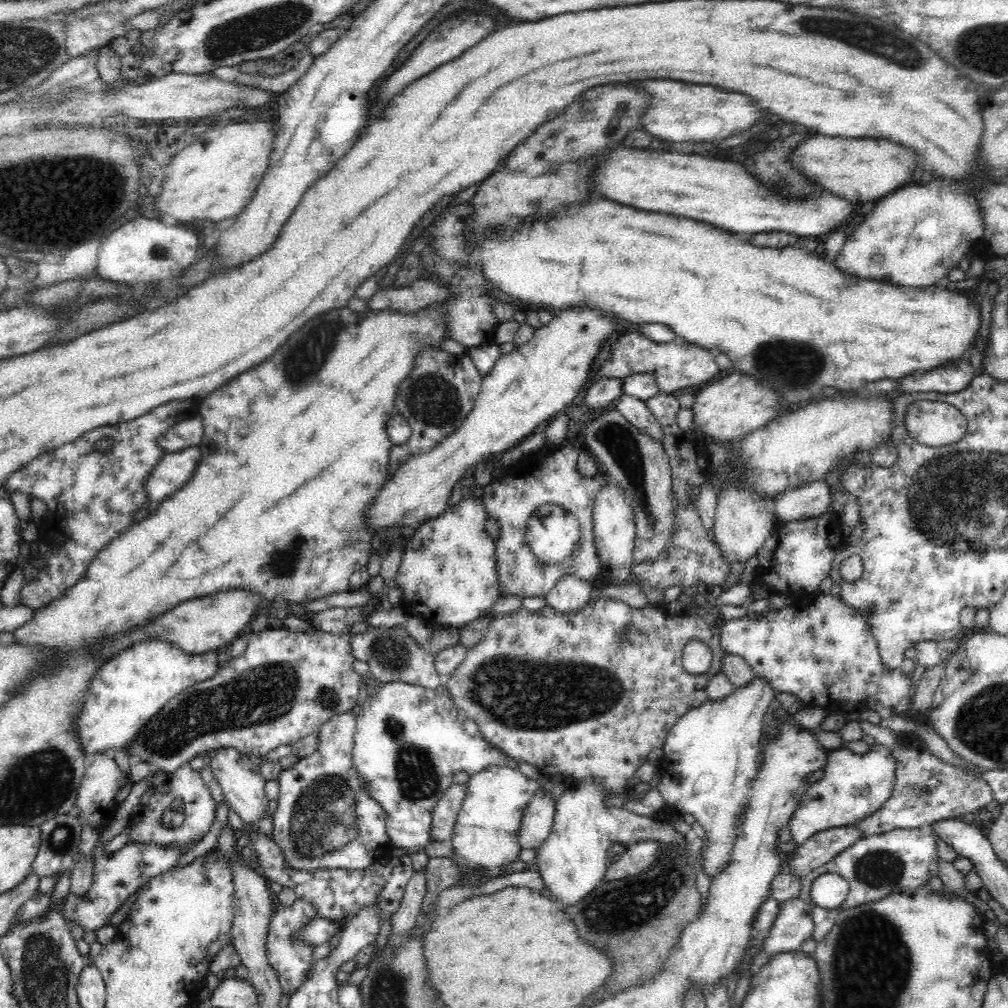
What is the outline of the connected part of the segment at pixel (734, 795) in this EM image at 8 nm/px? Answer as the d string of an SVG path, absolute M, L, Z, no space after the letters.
M754 677L744 688L734 689L721 701L707 700L683 714L668 733L663 744L663 759L660 770L662 783L660 793L665 804L681 816L692 814L698 824L705 830L700 871L706 874L711 882L729 865L734 841L737 839L737 828L747 809L747 802L752 793L754 779L759 771L758 756L762 750L762 730L764 714L774 700L774 689L764 681Z

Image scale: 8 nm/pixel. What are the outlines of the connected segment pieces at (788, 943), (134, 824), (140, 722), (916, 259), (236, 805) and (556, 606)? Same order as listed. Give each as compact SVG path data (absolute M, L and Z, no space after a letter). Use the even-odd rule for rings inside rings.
M790 898L781 903L780 910L774 919L774 924L765 933L760 952L765 952L768 958L780 953L787 953L801 948L802 943L812 936L814 928L814 921L812 920L812 913L810 907L800 898Z
M186 762L178 770L169 773L161 771L153 779L150 790L141 797L139 805L133 808L129 816L127 826L132 828L129 842L152 842L162 846L190 846L190 842L196 844L208 832L216 814L216 801L199 771L192 770ZM176 799L182 801L184 820L176 828L164 826L161 823L163 812Z
M146 640L102 664L90 678L86 694L82 696L82 708L76 710L74 720L74 730L86 763L97 754L116 750L128 752L136 735L168 701L218 672L216 656L216 651L188 655L162 640Z
M932 178L926 185L910 185L893 191L865 216L833 263L846 274L868 280L888 280L894 286L934 285L946 272L956 268L958 260L976 240L983 241L982 211L970 193L974 182L978 184L978 179L958 183ZM878 254L884 256L884 261L875 264L874 256Z
M235 748L217 749L209 764L216 780L222 788L223 797L227 800L234 812L240 816L244 823L254 824L264 814L268 798L265 793L265 778L256 760L244 756Z
M564 576L544 596L546 604L556 612L570 614L581 611L593 600L594 585L583 582L578 576Z

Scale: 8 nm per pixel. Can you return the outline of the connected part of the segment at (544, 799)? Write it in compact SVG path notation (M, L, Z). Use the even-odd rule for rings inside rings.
M542 788L530 799L520 818L518 845L520 850L536 850L548 838L553 826L555 803Z

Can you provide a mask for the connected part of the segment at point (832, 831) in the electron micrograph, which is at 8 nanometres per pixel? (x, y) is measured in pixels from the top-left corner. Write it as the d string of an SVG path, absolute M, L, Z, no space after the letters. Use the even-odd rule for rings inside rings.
M852 825L828 828L806 838L794 850L788 861L788 868L798 881L806 878L808 873L822 868L837 854L852 846L860 838L860 831Z

